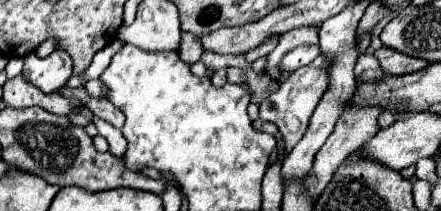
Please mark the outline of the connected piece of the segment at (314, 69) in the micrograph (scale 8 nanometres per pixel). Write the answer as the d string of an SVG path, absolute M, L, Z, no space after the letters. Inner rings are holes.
M317 57L313 63L293 71L285 83L269 97L261 103L259 109L259 117L263 121L271 121L277 123L277 127L281 129L281 137L285 139L285 153L289 153L289 149L303 137L309 117L315 109L315 103L319 103L319 97L323 95L323 89L327 87L327 71L323 69L323 57Z

